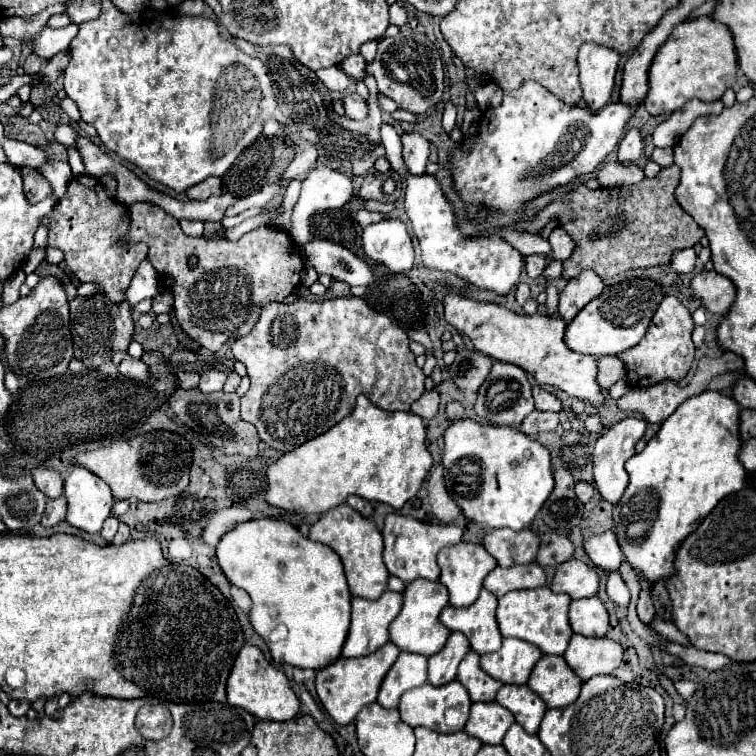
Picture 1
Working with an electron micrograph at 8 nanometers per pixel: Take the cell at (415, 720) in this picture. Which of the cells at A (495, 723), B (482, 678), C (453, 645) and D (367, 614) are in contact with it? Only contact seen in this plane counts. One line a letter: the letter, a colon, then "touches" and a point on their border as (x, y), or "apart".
A: touches (468, 716)
B: touches (466, 690)
C: touches (441, 684)
D: apart

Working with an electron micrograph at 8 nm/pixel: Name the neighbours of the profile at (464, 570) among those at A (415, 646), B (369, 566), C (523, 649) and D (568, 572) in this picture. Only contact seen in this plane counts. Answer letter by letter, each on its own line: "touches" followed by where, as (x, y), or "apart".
A: touches (446, 589)
B: apart
C: apart
D: apart

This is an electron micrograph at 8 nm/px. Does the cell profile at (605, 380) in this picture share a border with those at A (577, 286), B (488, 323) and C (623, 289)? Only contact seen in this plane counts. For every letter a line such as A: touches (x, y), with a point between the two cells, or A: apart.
A: apart
B: touches (596, 375)
C: touches (607, 355)

